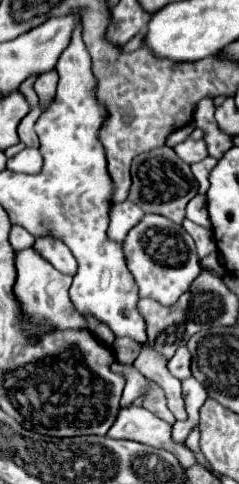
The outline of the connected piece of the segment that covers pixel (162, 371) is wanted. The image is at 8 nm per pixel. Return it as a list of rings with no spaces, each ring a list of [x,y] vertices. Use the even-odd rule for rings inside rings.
[[[143,346],[133,366],[143,376],[157,382],[165,390],[167,408],[175,414],[175,418],[187,420],[187,414],[185,414],[185,408],[183,408],[183,398],[181,398],[181,382],[169,374],[167,362],[161,358],[161,354],[157,354],[149,346]]]

